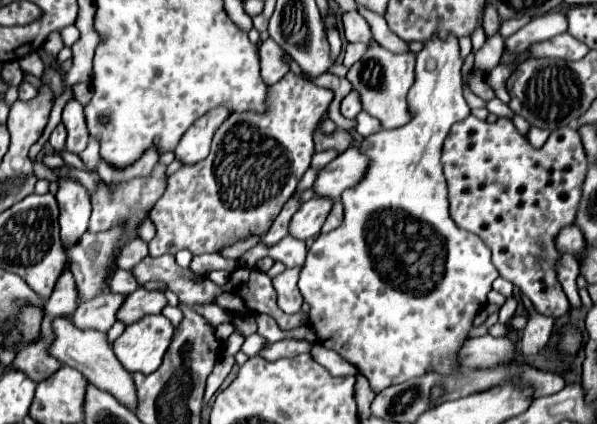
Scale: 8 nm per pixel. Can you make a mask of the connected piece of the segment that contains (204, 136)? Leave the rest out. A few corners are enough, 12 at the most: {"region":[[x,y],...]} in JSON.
{"region":[[226,109],[200,117],[174,151],[182,165],[202,161]]}

